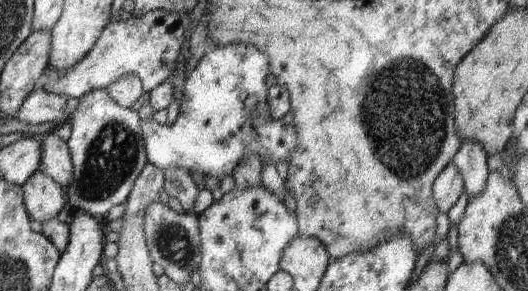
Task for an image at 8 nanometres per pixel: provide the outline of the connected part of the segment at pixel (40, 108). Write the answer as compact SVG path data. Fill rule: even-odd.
M37 83L21 105L16 118L25 124L41 124L41 122L57 122L59 126L69 121L65 107L68 97L47 92Z

